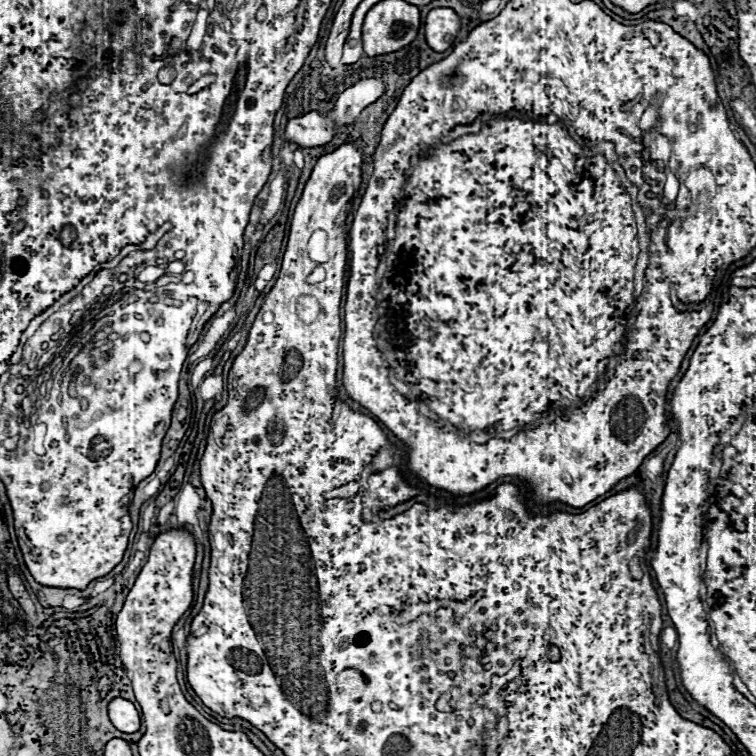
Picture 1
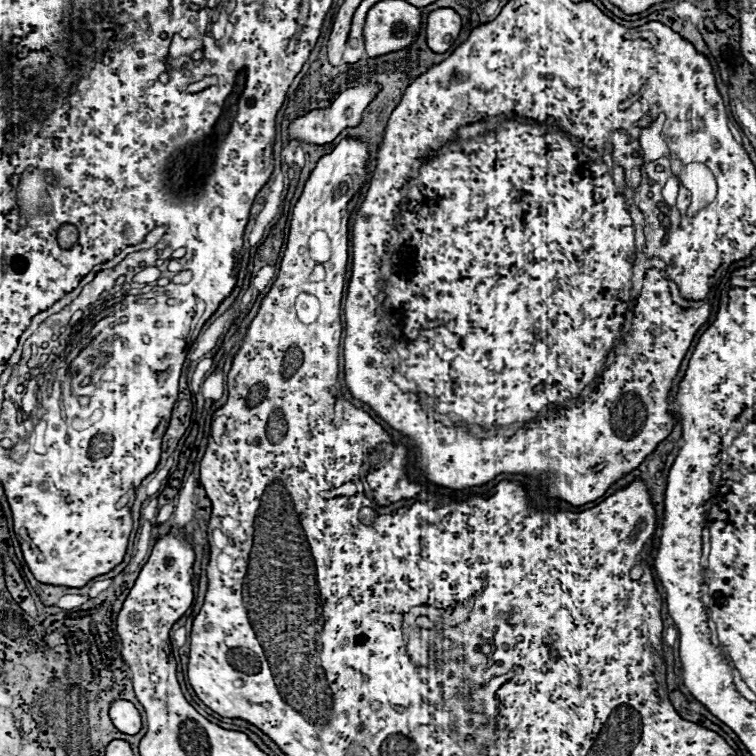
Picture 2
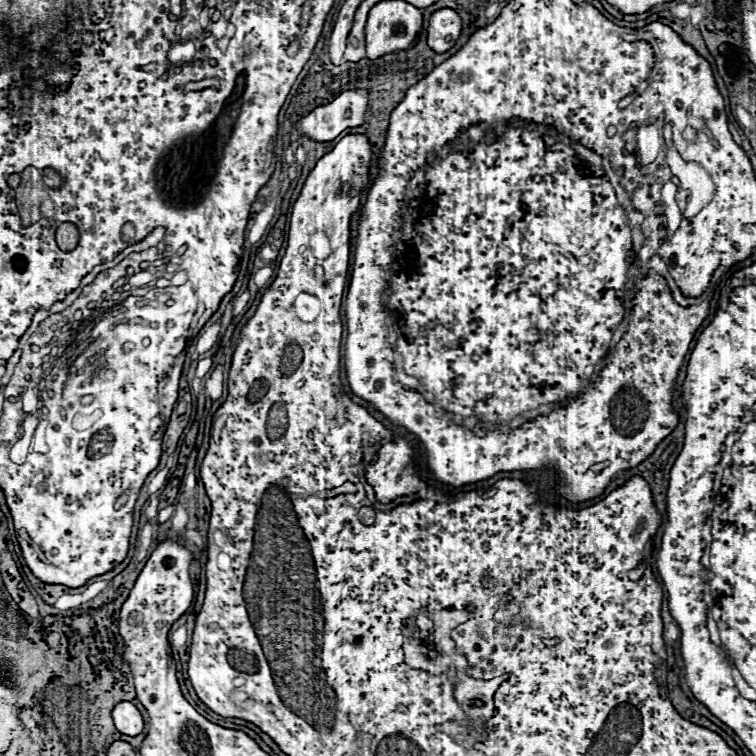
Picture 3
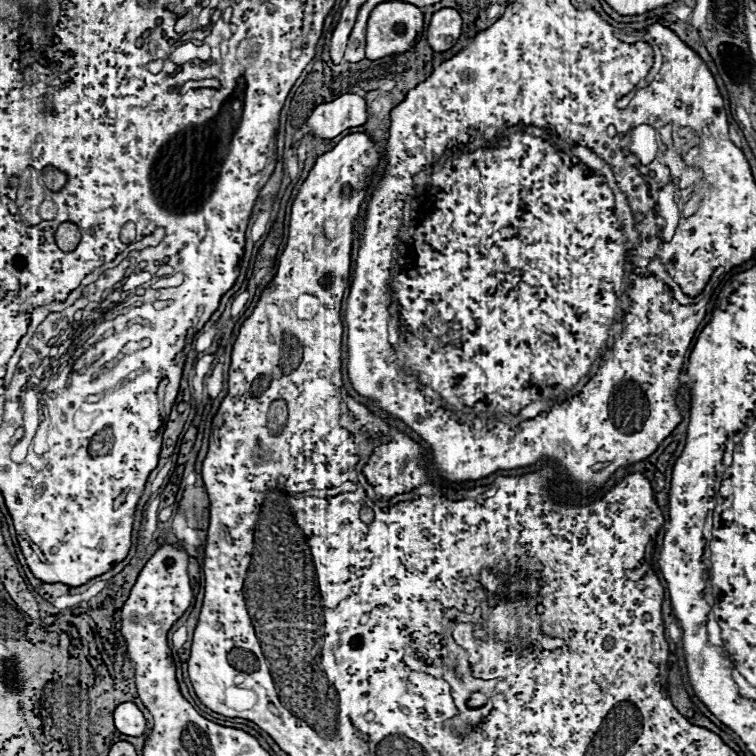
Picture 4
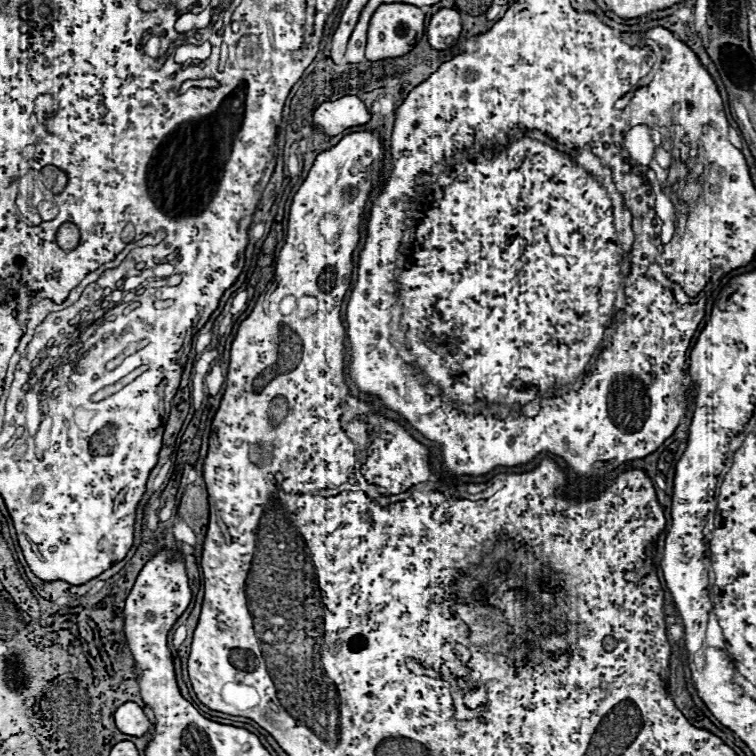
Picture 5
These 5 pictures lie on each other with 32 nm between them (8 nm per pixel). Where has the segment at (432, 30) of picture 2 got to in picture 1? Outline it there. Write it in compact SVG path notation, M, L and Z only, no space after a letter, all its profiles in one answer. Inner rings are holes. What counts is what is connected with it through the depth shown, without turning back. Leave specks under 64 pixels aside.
M434 8L426 18L426 40L436 52L448 50L460 30L460 18L452 8Z

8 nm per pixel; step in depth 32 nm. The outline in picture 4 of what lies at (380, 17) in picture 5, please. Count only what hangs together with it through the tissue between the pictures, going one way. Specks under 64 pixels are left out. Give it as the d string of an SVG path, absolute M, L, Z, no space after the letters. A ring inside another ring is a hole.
M382 2L378 4L368 20L368 32L366 32L366 58L378 60L392 54L408 52L416 40L416 36L424 28L424 14L418 6L406 4L406 2Z

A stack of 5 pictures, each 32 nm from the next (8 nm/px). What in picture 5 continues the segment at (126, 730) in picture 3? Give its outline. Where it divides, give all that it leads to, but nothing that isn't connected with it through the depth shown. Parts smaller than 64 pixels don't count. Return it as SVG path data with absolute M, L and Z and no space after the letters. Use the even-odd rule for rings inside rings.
M134 702L122 704L122 706L116 710L114 718L116 718L116 726L120 728L120 732L124 732L124 734L128 734L128 736L140 738L140 736L144 736L144 734L152 734L152 732L154 732L152 722L150 722L148 716L144 714L144 710L142 710L138 704L134 704Z

